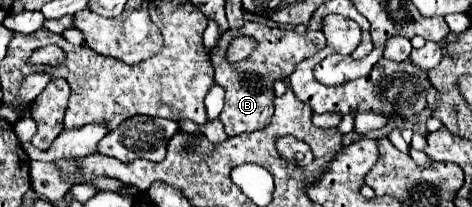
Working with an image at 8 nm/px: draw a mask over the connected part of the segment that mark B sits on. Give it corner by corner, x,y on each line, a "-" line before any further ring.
245,22
239,32
259,40
259,48
255,50
255,70
247,70
245,74
241,74
235,68
237,64
229,64
225,60
225,46
229,46
229,42
233,40
235,36
233,30
223,32
217,44
209,50
215,68
215,82
225,90
225,108
219,114
219,118
225,124
227,136
237,136
255,128
265,128
273,116
273,100
275,100
273,84
281,78
289,78
303,58
313,56
325,48
325,36
321,30
317,32
307,30
305,34
297,34
295,30
281,30
281,28
269,28
259,22

